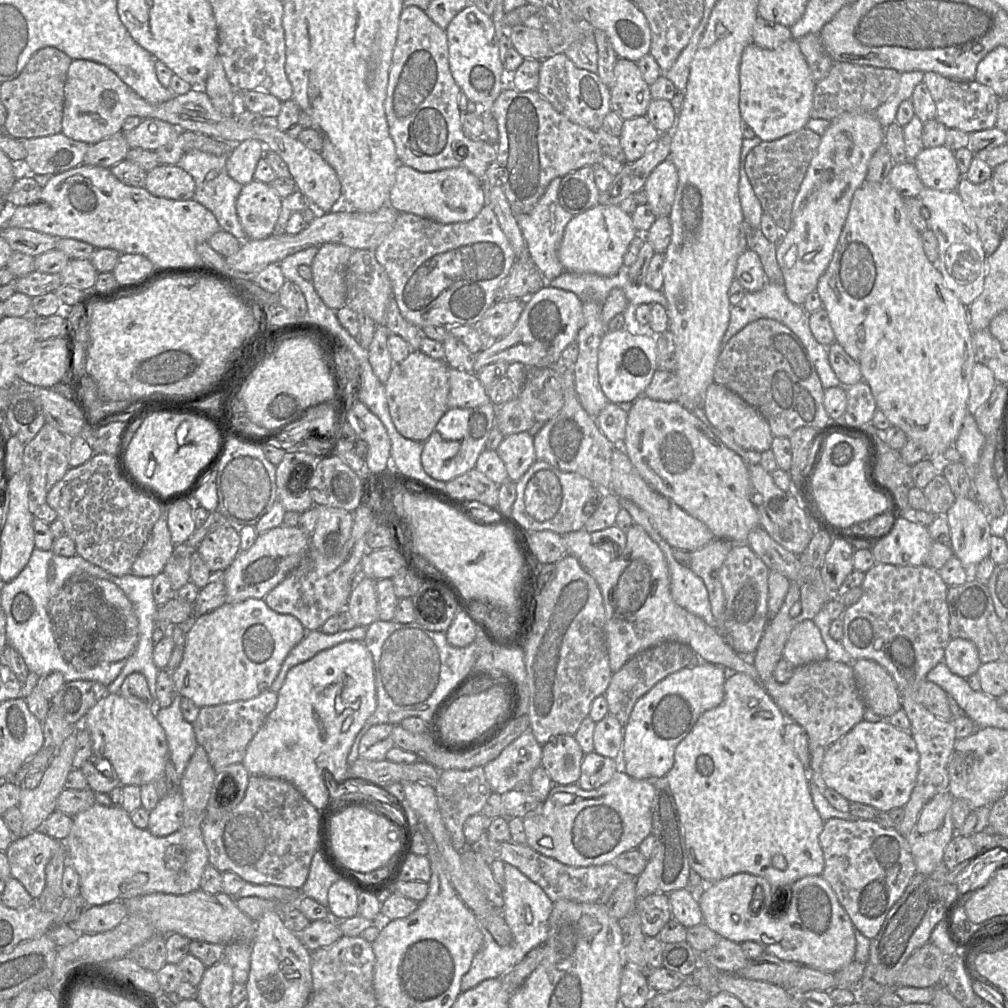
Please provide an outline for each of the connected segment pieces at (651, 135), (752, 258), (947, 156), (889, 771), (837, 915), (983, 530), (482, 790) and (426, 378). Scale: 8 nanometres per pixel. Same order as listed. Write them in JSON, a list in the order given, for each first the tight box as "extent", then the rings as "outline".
[{"extent":[619,116,660,162],"outline":[[[646,116],[624,120],[619,140],[625,153],[625,162],[640,159],[660,134]]]},{"extent":[735,249,769,292],"outline":[[[746,249],[738,258],[735,269],[735,279],[747,292],[761,290],[769,281],[759,255]]]},{"extent":[913,145,963,191],"outline":[[[946,145],[923,148],[913,161],[918,176],[927,188],[939,191],[957,190],[963,177],[954,155]]]},{"extent":[821,720,919,812],"outline":[[[862,720],[831,744],[825,752],[821,777],[849,802],[870,805],[888,812],[909,801],[919,772],[919,752],[910,732],[900,730],[887,720]]]},{"extent":[698,873,856,973],"outline":[[[737,873],[708,884],[698,903],[703,914],[703,923],[721,938],[738,944],[753,941],[758,943],[765,953],[823,972],[835,973],[854,960],[856,948],[854,925],[830,884],[821,875],[803,877],[788,889],[777,890],[774,896],[773,888],[764,878],[750,873]]]},{"extent":[946,497,990,579],"outline":[[[957,497],[946,515],[953,553],[966,569],[968,579],[976,578],[977,565],[990,554],[990,517],[979,502],[968,497]]]},{"extent":[434,766,492,852],"outline":[[[481,766],[469,770],[446,769],[440,771],[439,779],[434,786],[438,807],[454,849],[461,852],[467,848],[463,831],[464,823],[470,816],[481,813],[492,789],[486,779],[484,768]]]},{"extent":[385,351,448,442],"outline":[[[421,351],[411,353],[400,363],[394,364],[385,383],[386,398],[391,419],[404,437],[425,442],[448,408],[448,371],[444,360],[433,359]]]}]

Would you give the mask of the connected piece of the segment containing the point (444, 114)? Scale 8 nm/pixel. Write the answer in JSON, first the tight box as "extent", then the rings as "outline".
{"extent":[384,6,497,179],"outline":[[[404,6],[384,102],[388,132],[399,164],[419,172],[464,167],[482,179],[490,164],[497,159],[496,145],[483,137],[471,139],[464,134],[462,112],[458,107],[460,91],[449,67],[446,31],[435,24],[424,10]]]}

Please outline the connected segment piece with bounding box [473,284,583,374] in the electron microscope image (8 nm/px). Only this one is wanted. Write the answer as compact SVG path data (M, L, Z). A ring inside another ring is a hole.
M546 284L525 300L524 309L508 335L497 340L487 340L487 345L475 357L473 373L478 374L486 365L498 361L519 362L529 369L559 366L562 364L562 352L577 340L582 324L581 300L573 292Z

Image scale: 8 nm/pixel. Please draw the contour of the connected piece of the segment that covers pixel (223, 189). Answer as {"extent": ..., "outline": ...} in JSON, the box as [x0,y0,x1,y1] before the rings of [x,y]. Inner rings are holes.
{"extent":[176,150,248,242],"outline":[[[192,150],[186,153],[176,165],[193,177],[195,181],[193,199],[213,213],[222,230],[243,242],[248,238],[236,212],[236,201],[242,185],[228,175],[226,160],[226,156],[218,157],[198,150]]]}

